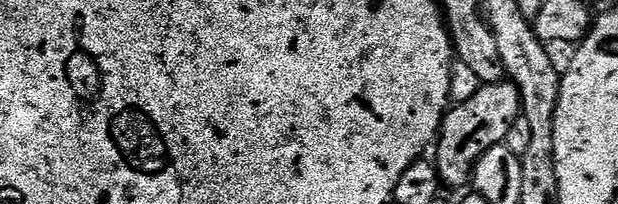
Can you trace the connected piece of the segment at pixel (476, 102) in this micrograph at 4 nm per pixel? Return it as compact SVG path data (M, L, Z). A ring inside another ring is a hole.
M502 81L486 83L475 93L475 97L467 97L467 101L450 106L446 110L441 130L435 140L437 159L435 168L438 180L449 187L461 187L470 182L473 166L487 153L487 149L500 147L507 137L509 124L516 121L521 114L521 98L515 84Z

